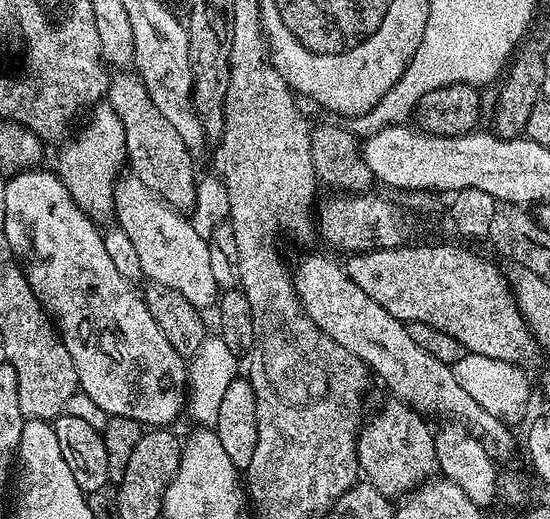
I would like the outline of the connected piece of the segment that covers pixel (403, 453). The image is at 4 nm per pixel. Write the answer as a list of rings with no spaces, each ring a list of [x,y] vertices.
[[[393,397],[387,398],[387,403],[363,422],[358,432],[358,469],[364,476],[365,482],[371,483],[380,493],[387,497],[401,497],[407,491],[422,486],[427,479],[438,471],[436,461],[436,445],[434,431],[425,423],[423,416],[415,411],[408,403],[401,403]]]

